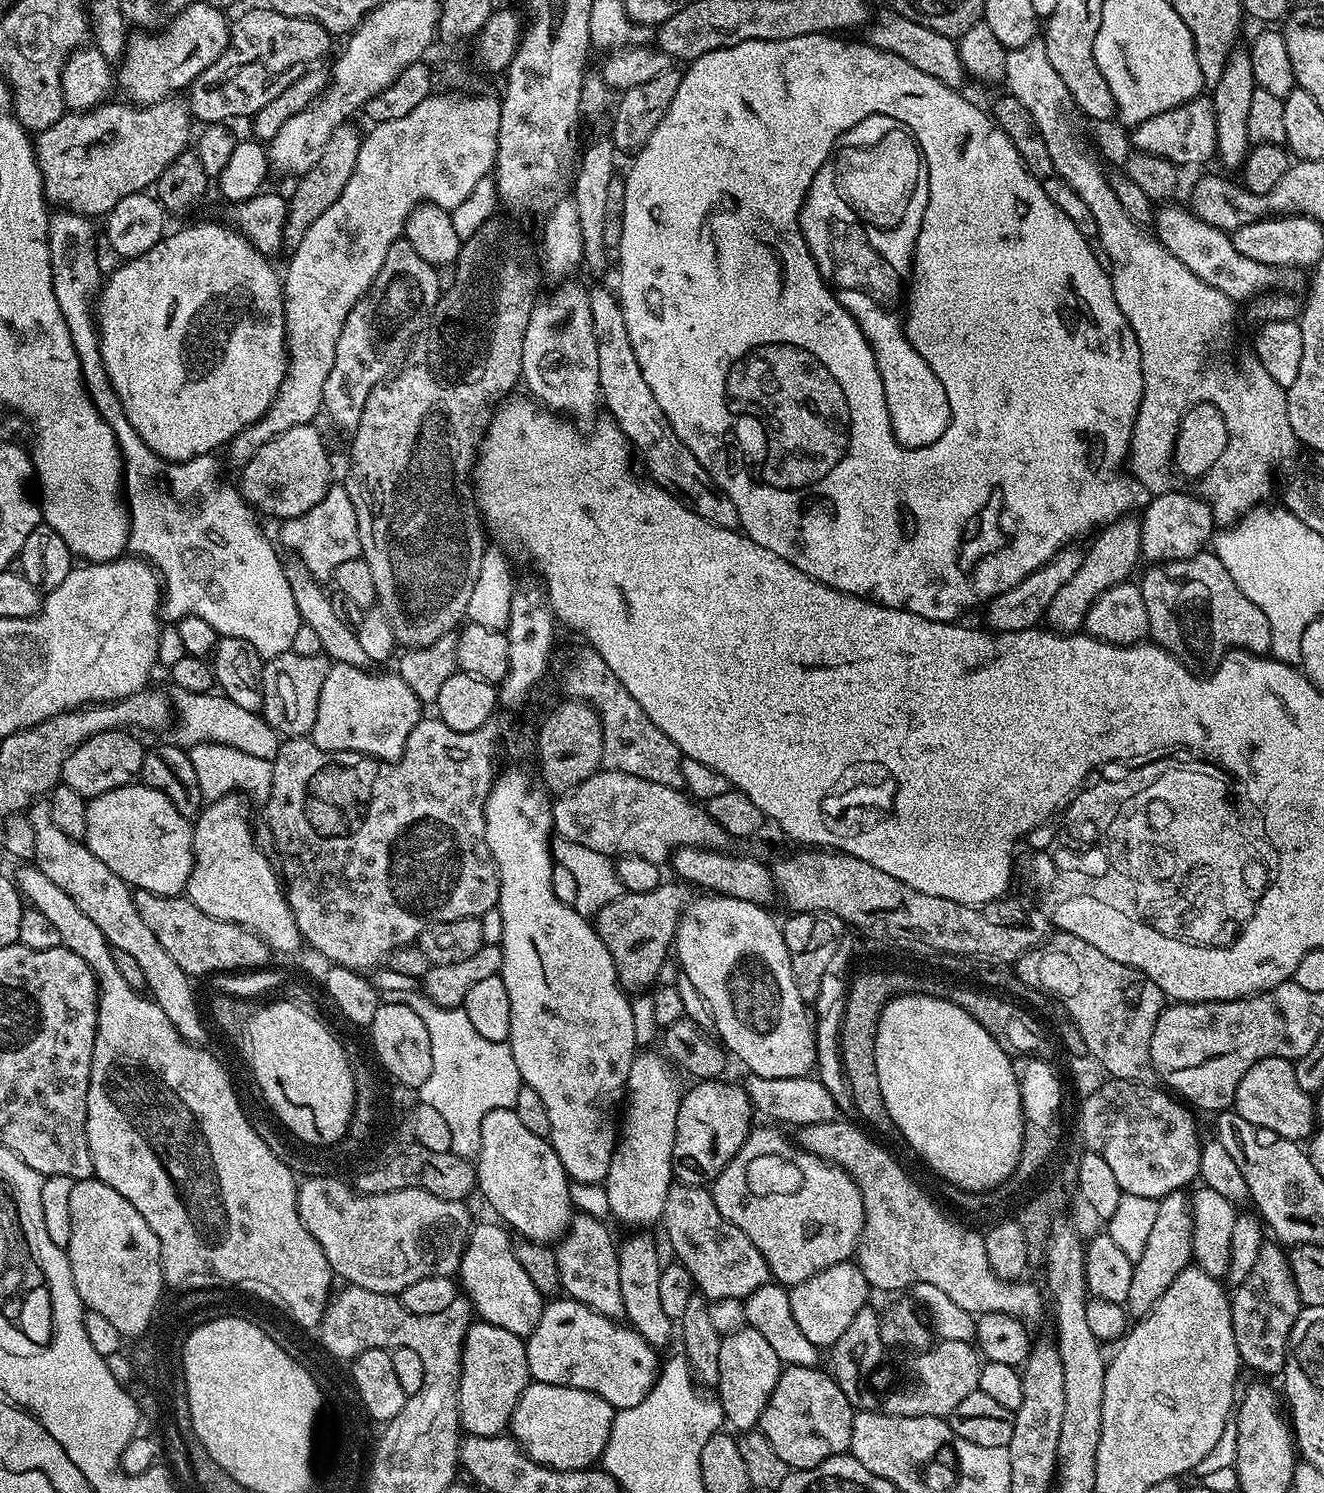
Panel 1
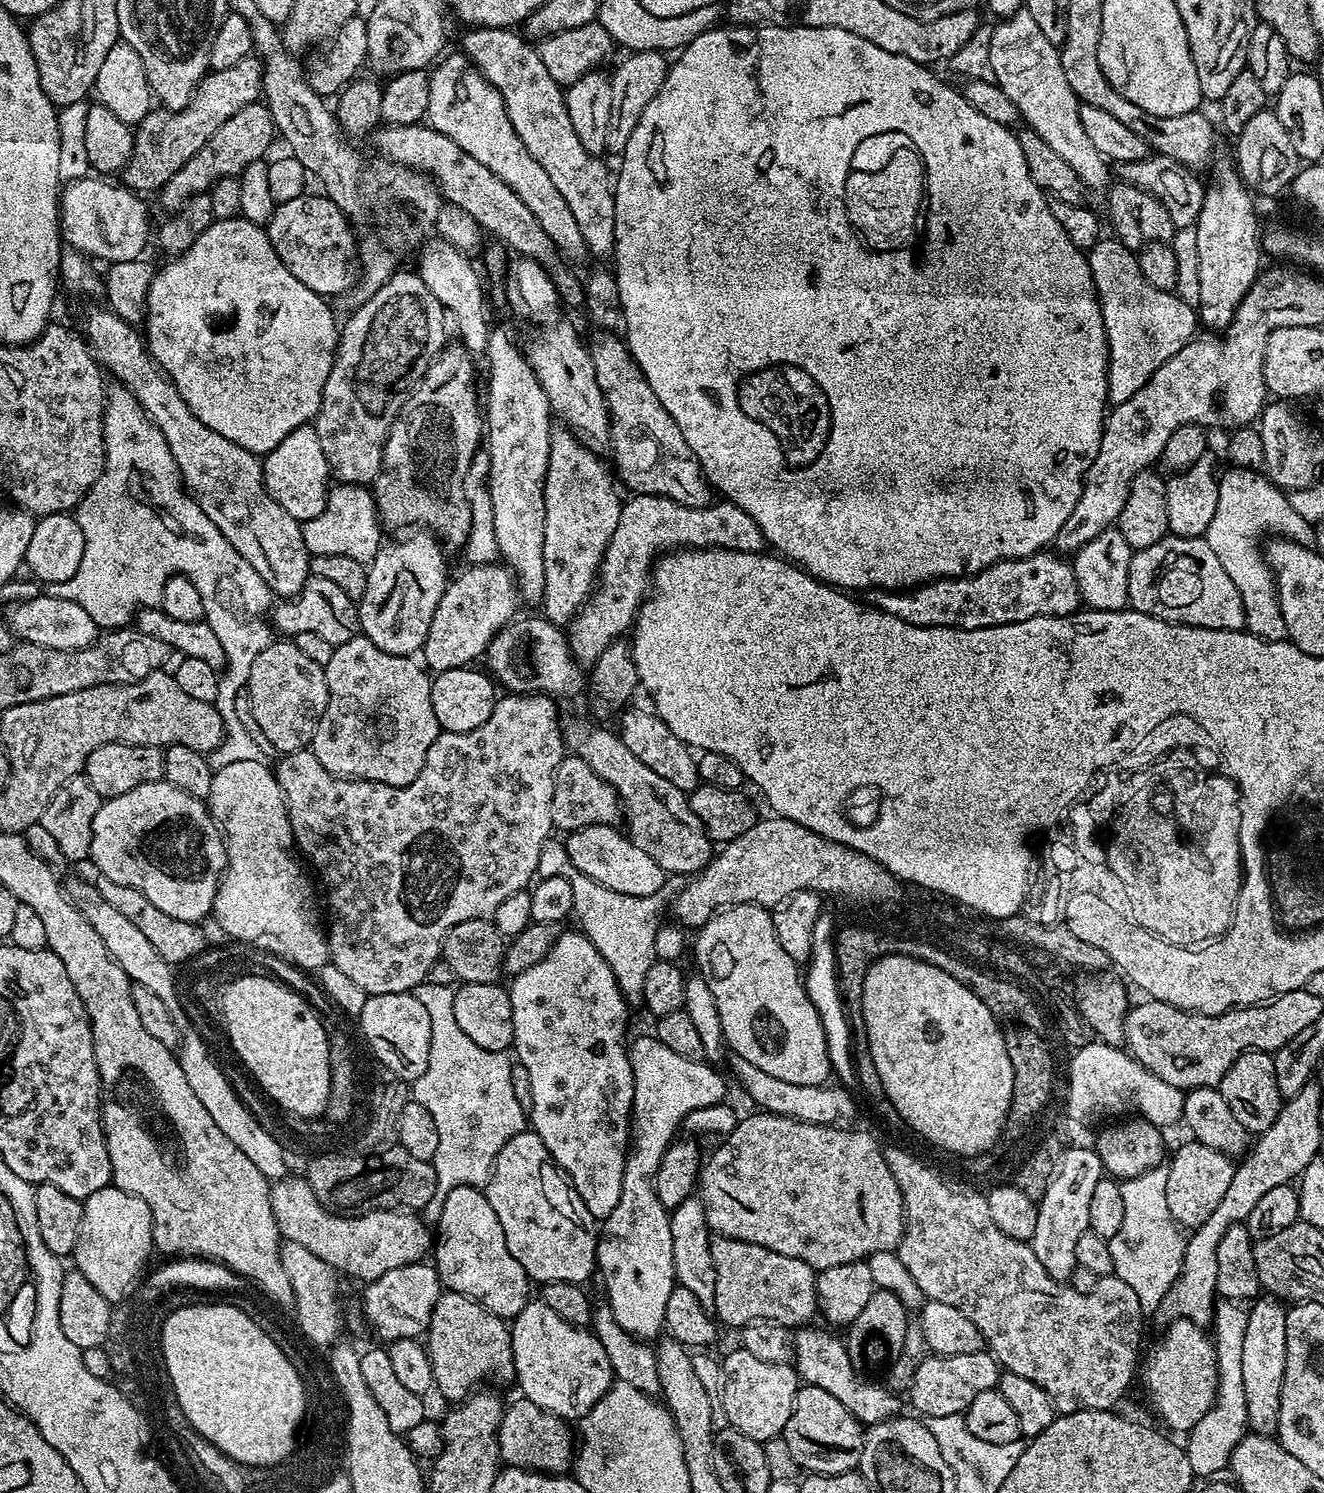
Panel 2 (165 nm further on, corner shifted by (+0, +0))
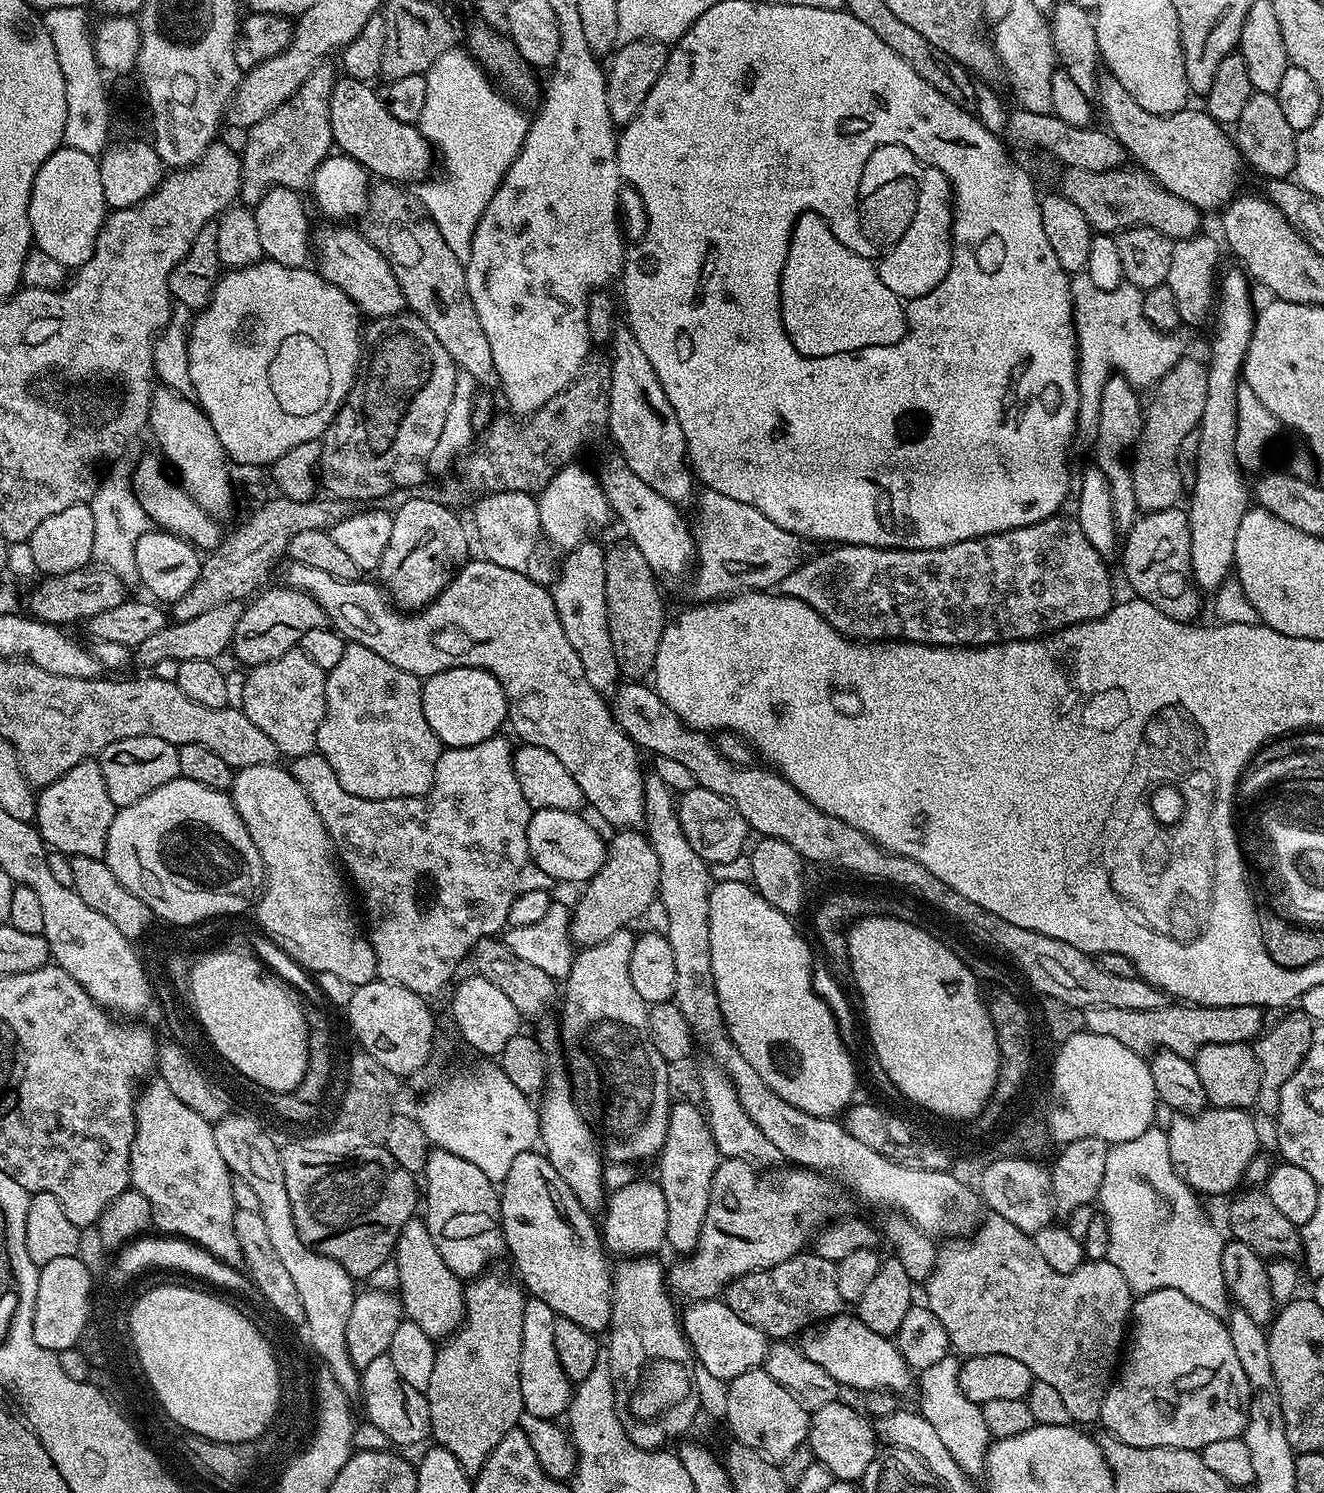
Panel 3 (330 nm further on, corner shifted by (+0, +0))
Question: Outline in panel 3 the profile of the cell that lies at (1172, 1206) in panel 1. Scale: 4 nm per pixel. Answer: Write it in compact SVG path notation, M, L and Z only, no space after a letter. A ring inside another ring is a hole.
M1209 1106L1202 1112L1171 1117L1173 1120L1166 1124L1166 1131L1172 1165L1193 1192L1227 1197L1241 1187L1240 1179L1245 1179L1250 1162L1257 1159L1256 1151L1260 1148L1260 1132L1251 1115L1251 1111L1242 1108Z

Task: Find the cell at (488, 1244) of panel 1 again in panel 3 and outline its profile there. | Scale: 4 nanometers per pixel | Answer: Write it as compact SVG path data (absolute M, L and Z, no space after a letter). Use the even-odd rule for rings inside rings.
M439 1150L429 1151L422 1173L422 1204L428 1207L422 1219L428 1225L430 1238L434 1238L438 1254L442 1254L442 1262L446 1262L456 1276L475 1278L491 1265L488 1264L491 1260L505 1255L497 1185L486 1178L478 1166L466 1162L466 1158Z

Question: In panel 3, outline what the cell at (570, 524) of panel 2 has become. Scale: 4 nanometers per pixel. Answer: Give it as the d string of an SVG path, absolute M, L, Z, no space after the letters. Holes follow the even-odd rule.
M585 542L567 553L568 561L560 568L550 584L552 601L558 610L558 622L566 630L566 639L574 646L574 654L586 670L586 682L601 694L615 693L622 677L618 658L614 658L614 642L610 642L608 607L606 606L606 574L601 545Z

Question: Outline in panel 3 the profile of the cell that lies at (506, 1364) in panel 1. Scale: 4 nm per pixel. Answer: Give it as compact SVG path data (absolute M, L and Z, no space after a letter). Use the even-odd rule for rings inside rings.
M413 1218L410 1222L406 1222L406 1226L402 1230L402 1234L398 1238L396 1243L396 1250L394 1253L394 1259L397 1262L398 1266L398 1278L400 1279L398 1287L398 1295L400 1297L400 1303L404 1305L404 1314L407 1319L413 1320L424 1333L426 1333L431 1340L437 1342L443 1342L452 1335L453 1332L459 1328L462 1321L464 1321L464 1289L465 1285L462 1283L461 1277L458 1277L454 1274L454 1270L450 1270L450 1266L446 1266L446 1262L442 1262L442 1254L438 1254L438 1246L434 1246L434 1238L430 1238L428 1233L428 1225L424 1223L423 1219Z

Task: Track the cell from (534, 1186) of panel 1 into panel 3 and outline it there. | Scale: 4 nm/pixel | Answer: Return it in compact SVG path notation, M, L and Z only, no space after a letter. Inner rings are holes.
M540 1150L514 1158L498 1195L504 1247L516 1263L519 1283L535 1299L546 1302L549 1313L570 1318L587 1332L603 1333L611 1322L613 1273L601 1233L588 1217L589 1209L578 1202Z

